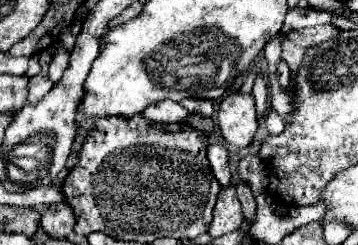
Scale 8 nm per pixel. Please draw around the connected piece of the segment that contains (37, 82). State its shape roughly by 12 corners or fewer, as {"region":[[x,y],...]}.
{"region":[[40,72],[28,80],[28,102],[36,104],[52,82]]}

